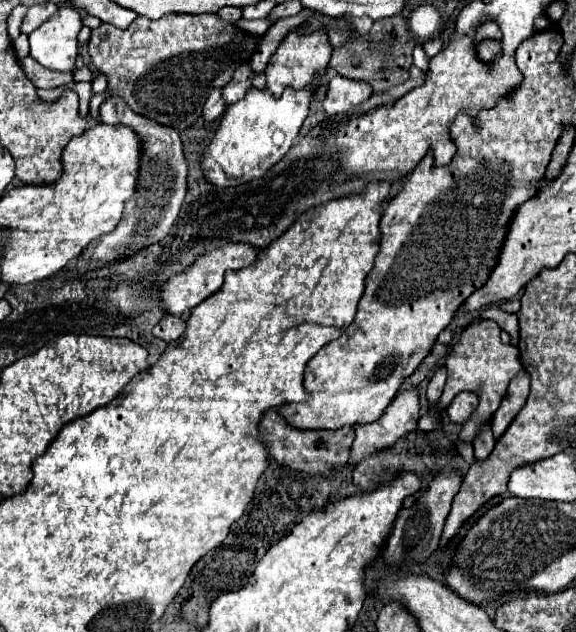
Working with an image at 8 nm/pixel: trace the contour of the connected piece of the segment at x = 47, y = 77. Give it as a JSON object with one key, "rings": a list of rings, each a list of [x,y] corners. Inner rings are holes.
{"rings":[[[25,57],[25,59],[21,61],[21,67],[23,67],[25,75],[33,81],[33,85],[35,85],[35,87],[41,87],[41,89],[55,89],[55,87],[69,85],[69,83],[73,81],[73,73],[45,69],[45,67],[41,67],[33,57]]]}

